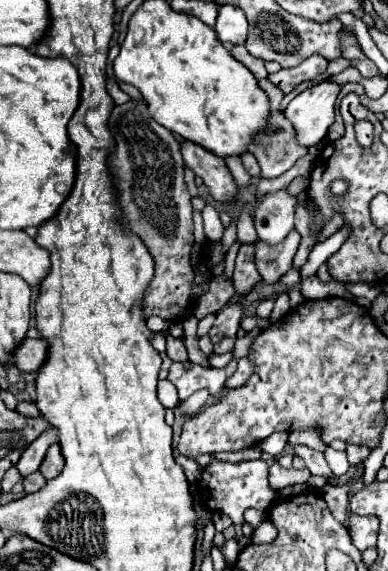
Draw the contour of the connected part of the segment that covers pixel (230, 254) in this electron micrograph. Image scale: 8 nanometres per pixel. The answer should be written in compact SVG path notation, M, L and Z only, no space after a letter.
M236 240L234 244L230 247L228 250L226 256L225 256L225 269L224 274L228 278L232 278L233 276L233 270L235 267L235 260L238 253L238 250L240 248L241 244Z

